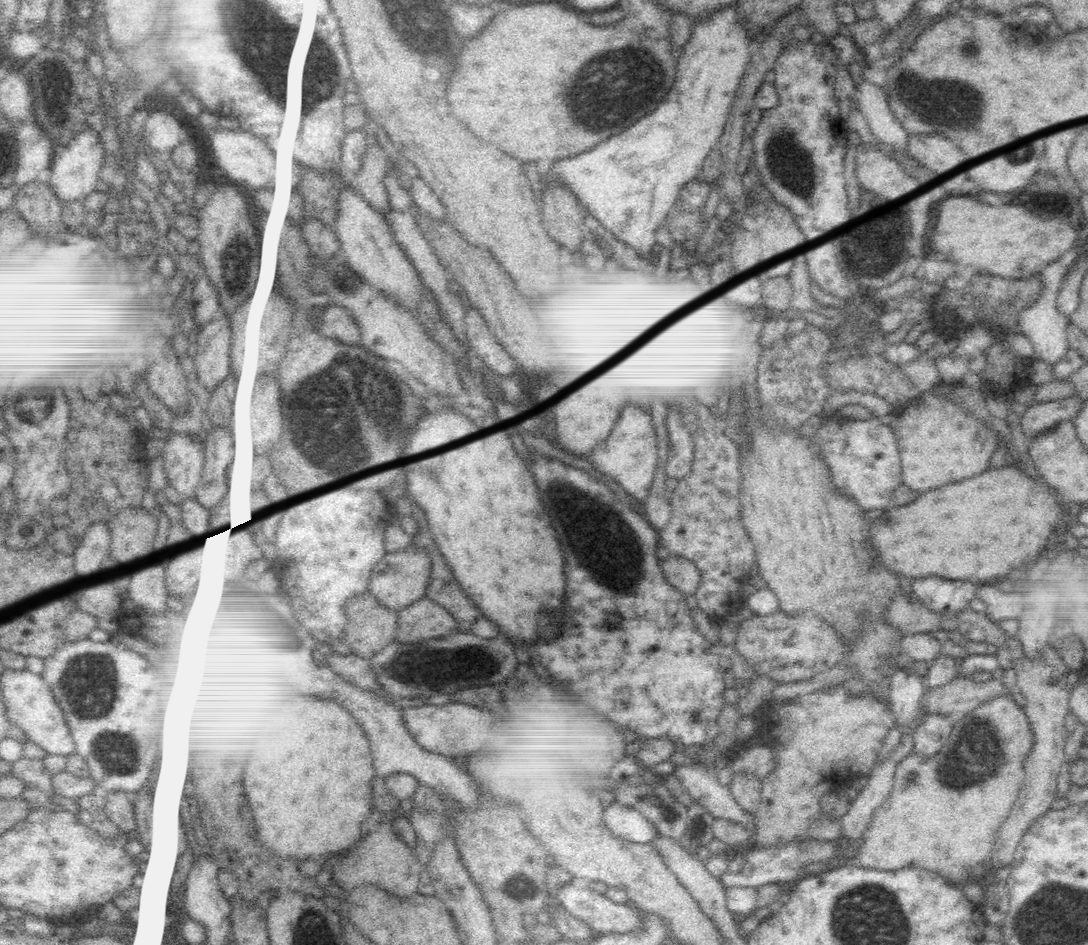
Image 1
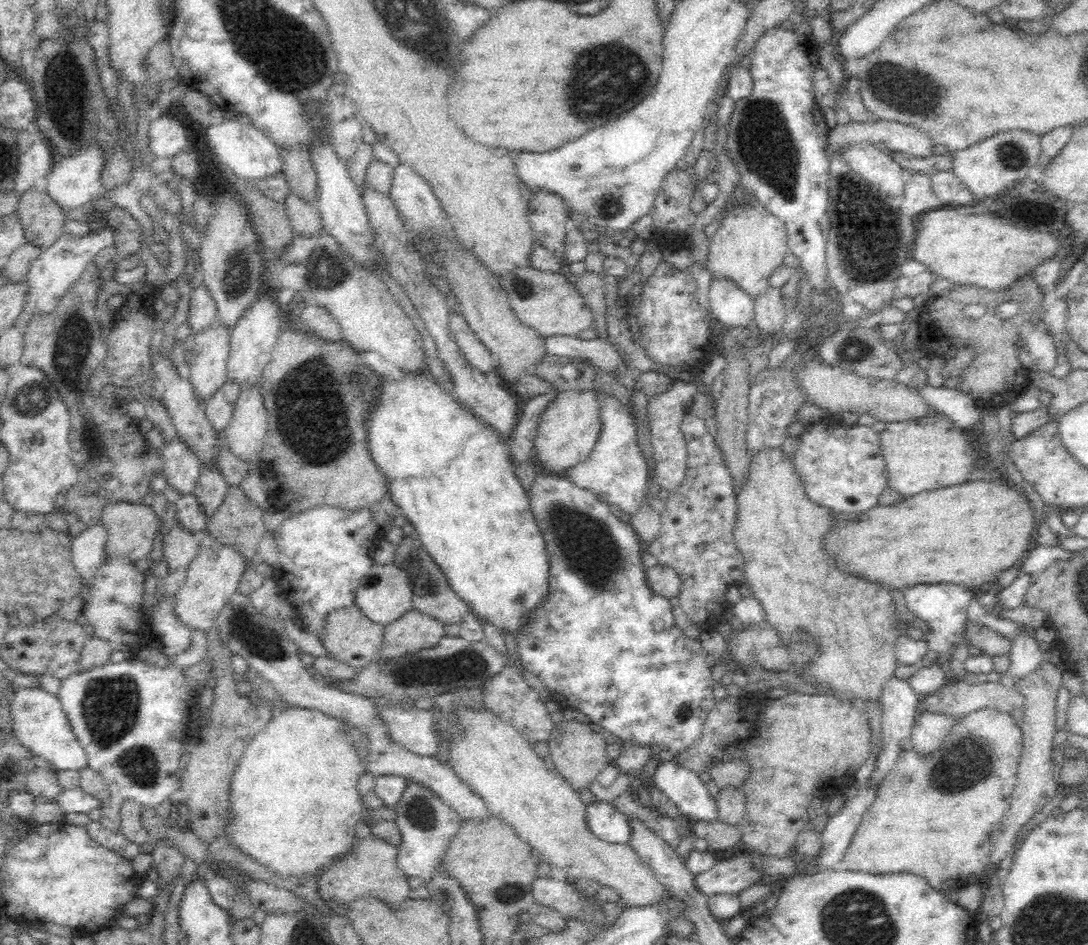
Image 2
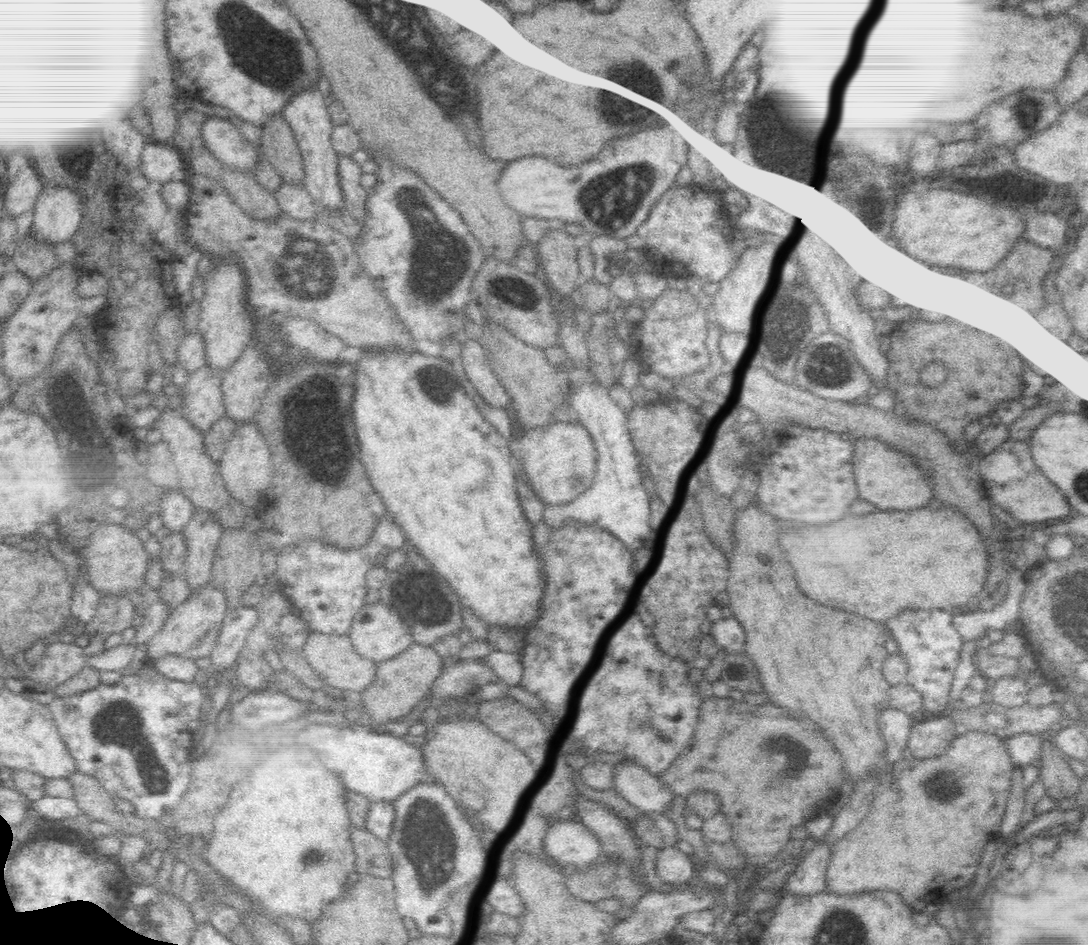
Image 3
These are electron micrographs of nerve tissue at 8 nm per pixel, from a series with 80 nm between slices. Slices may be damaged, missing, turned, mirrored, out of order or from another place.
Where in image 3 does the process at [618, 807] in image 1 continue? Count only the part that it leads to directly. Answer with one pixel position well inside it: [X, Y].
[570, 842]

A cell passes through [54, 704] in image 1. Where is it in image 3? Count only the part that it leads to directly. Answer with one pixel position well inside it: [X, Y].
[21, 731]

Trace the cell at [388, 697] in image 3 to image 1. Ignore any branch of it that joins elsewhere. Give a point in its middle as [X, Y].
[425, 619]

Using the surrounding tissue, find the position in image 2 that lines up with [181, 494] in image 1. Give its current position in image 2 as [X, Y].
[181, 481]

